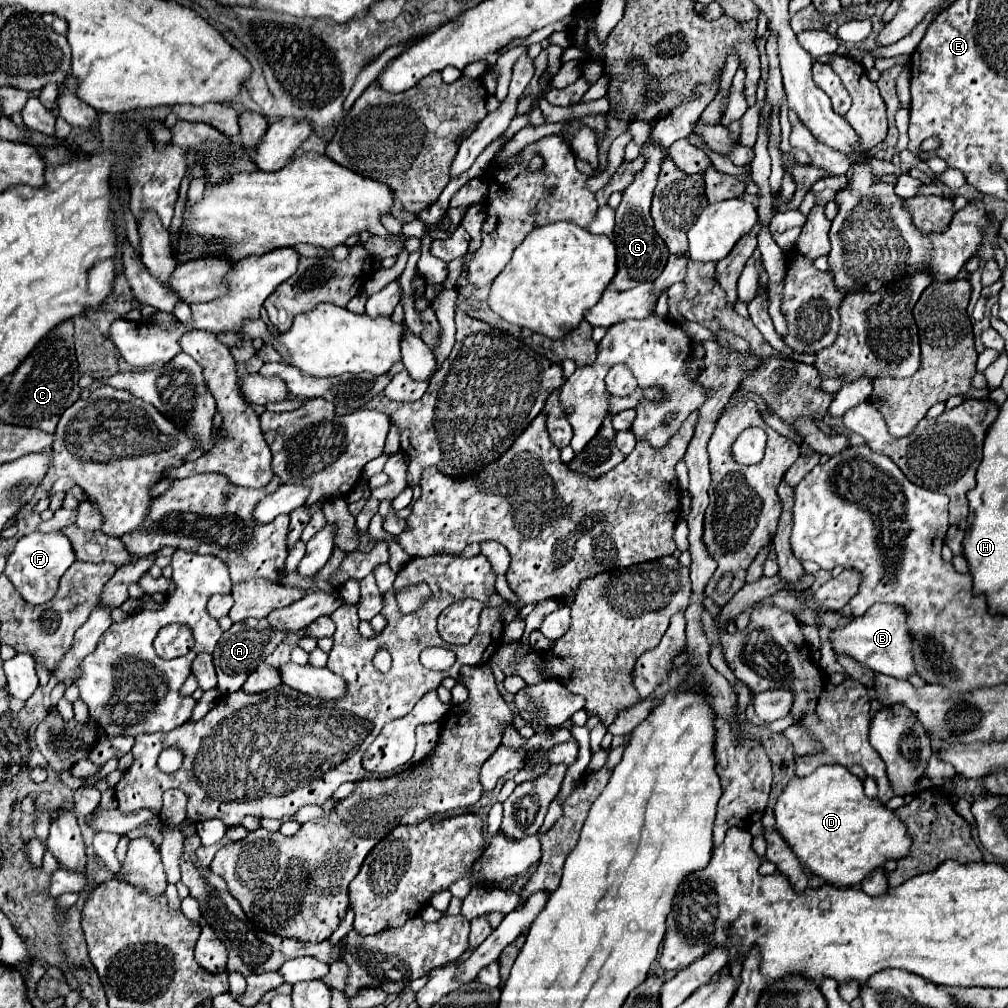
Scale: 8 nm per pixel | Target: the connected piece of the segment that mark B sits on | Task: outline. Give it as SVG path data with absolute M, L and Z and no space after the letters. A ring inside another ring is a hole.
M873 605L861 617L853 617L845 627L831 629L827 639L835 655L849 655L855 661L871 667L875 673L883 673L895 679L905 679L915 673L915 663L911 655L911 635L907 631L907 615L897 605Z

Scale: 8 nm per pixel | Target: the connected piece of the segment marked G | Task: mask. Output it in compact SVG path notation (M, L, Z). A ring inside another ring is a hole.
M647 141L643 145L643 157L645 157L645 167L635 175L633 183L623 191L623 199L621 199L619 207L615 209L617 215L615 215L615 239L613 239L613 243L617 247L617 273L615 273L609 287L617 289L617 291L627 291L627 289L639 285L641 281L659 277L659 273L663 271L667 257L669 257L667 245L655 233L653 219L649 215L653 189L657 185L657 175L661 169L661 161L665 157L665 149L655 145L653 141Z

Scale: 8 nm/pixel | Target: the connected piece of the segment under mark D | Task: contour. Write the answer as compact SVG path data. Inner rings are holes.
M821 765L807 777L793 777L775 803L775 829L811 875L837 887L853 887L861 883L875 867L883 867L887 859L897 861L905 857L911 847L907 827L881 801L869 799L863 793L863 783L843 765Z

